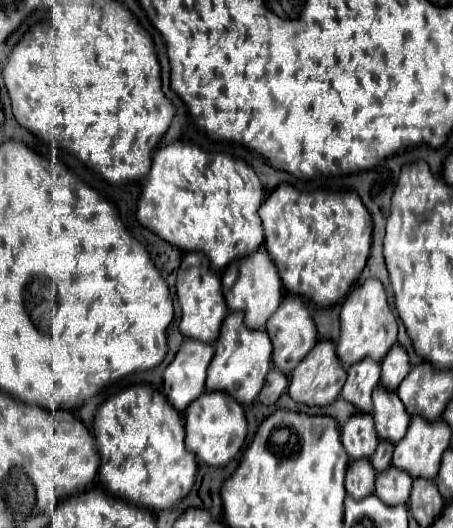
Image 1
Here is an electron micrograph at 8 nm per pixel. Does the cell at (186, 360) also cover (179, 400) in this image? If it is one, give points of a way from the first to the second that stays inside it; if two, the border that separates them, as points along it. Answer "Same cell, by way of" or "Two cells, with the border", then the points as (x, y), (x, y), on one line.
Same cell, by way of (191, 387)

